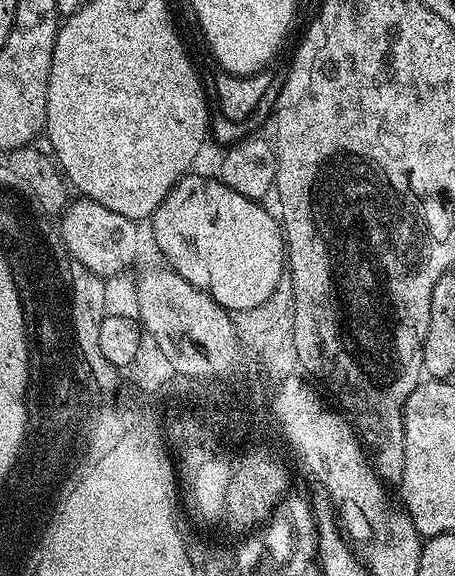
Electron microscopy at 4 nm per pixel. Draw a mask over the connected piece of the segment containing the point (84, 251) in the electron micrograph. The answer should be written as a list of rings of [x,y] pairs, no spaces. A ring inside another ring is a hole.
[[[83,196],[69,201],[60,222],[60,238],[64,241],[66,249],[72,253],[71,261],[75,264],[90,268],[90,272],[94,272],[105,280],[112,280],[115,274],[120,274],[132,261],[136,258],[136,249],[140,246],[140,234],[136,231],[137,223],[133,219],[126,216],[118,216],[118,212],[110,212],[110,208],[102,208],[102,204],[98,204],[94,200]]]

